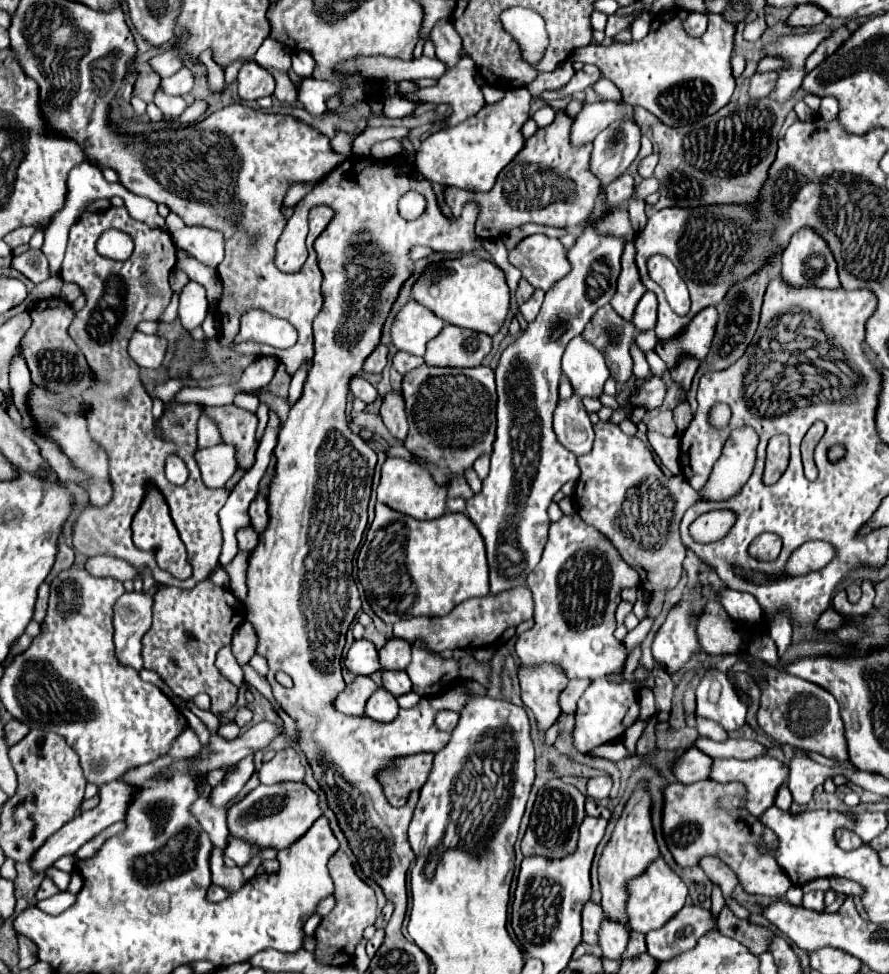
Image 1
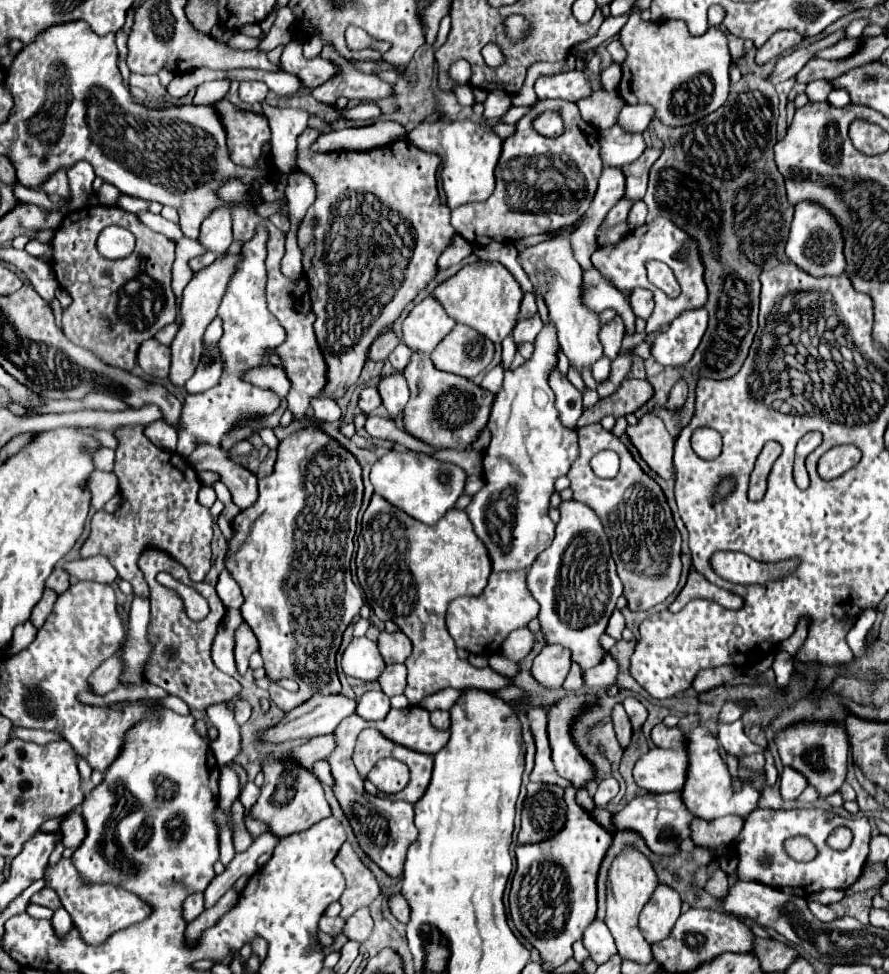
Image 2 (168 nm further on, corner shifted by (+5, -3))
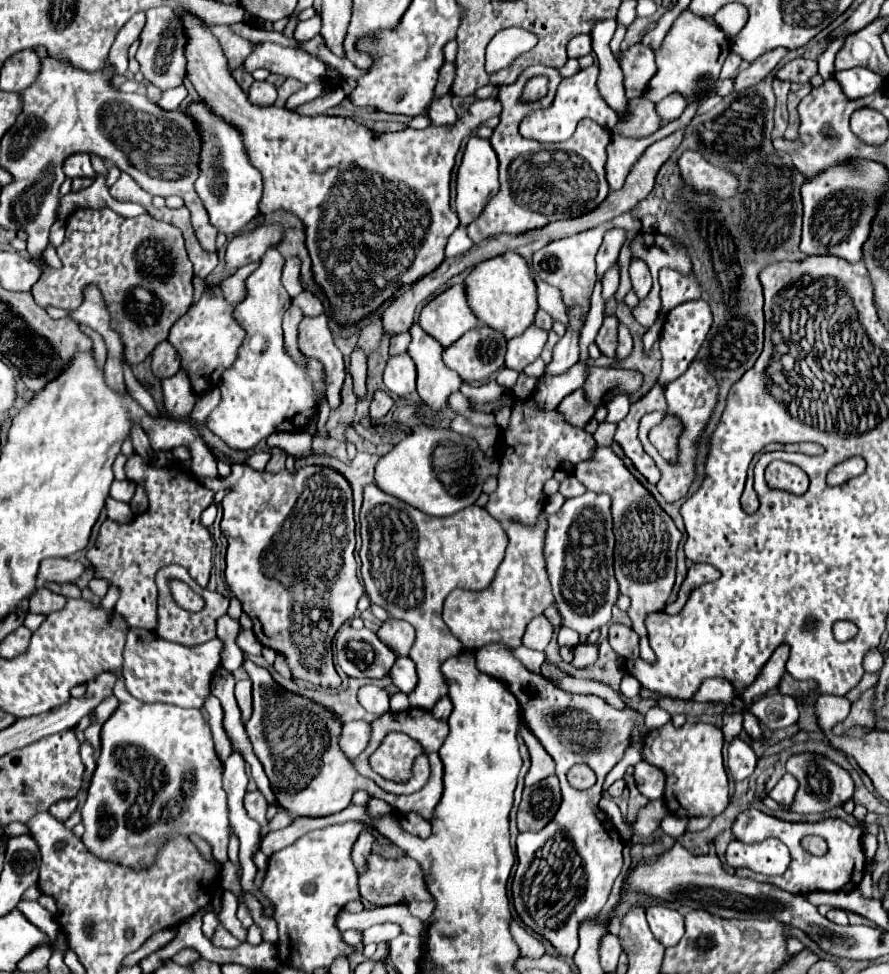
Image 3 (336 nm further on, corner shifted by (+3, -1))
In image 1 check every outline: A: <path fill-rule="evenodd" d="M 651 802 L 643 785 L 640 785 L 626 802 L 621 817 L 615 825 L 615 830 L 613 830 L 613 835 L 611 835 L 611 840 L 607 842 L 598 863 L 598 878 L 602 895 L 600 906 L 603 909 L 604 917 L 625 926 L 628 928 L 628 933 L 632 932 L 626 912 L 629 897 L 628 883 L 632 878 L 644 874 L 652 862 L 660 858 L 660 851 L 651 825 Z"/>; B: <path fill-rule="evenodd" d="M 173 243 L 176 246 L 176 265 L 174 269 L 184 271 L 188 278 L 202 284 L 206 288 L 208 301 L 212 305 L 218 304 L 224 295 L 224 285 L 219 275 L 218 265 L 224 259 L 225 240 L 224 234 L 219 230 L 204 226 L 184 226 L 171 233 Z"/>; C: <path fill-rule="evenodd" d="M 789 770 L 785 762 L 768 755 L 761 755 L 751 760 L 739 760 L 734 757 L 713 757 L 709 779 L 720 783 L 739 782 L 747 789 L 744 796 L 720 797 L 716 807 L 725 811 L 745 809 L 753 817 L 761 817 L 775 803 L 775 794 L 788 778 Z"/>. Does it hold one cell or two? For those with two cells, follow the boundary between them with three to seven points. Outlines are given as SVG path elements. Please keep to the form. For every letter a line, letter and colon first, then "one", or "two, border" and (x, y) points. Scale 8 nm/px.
A: one
B: two, border (176, 247), (178, 246), (200, 262), (204, 262), (209, 266), (217, 266)
C: one

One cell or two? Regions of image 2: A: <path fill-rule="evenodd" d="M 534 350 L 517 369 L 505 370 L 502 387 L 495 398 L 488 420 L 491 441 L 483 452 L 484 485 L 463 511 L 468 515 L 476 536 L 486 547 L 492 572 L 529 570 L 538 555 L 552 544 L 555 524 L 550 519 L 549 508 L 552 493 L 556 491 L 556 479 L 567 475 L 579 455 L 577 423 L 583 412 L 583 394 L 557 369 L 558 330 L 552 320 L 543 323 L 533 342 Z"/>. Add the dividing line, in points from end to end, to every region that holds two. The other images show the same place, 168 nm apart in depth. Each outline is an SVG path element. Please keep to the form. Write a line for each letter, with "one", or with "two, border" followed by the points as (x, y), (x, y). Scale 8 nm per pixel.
A: two, border (556, 368), (549, 374), (548, 384), (554, 395), (558, 421), (565, 428), (576, 431)

